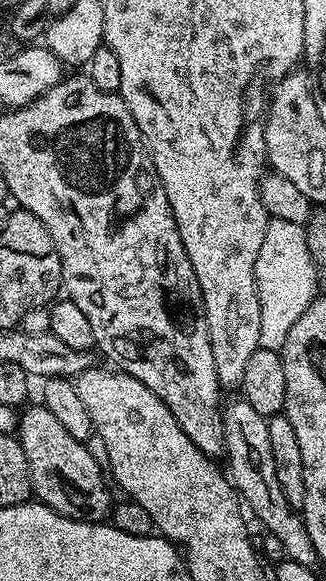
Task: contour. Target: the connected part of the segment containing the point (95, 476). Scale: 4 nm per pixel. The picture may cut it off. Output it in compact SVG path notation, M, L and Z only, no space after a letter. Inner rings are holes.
M32 405L25 410L27 413L21 414L16 436L24 447L24 459L28 459L33 496L41 504L68 519L105 522L112 513L112 489L104 483L104 475L100 475L96 459L92 459L83 442L72 439L72 435L64 431L62 424L56 420L56 415L52 415L52 411L48 411L45 405Z

